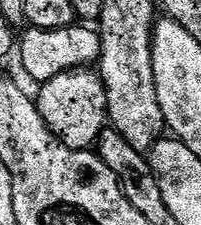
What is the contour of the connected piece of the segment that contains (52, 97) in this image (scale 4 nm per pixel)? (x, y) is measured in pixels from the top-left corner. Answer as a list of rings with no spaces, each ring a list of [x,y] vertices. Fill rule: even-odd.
[[[94,68],[70,69],[38,86],[37,104],[41,119],[51,134],[65,147],[90,150],[98,142],[104,129],[108,128],[107,96],[103,78]]]

